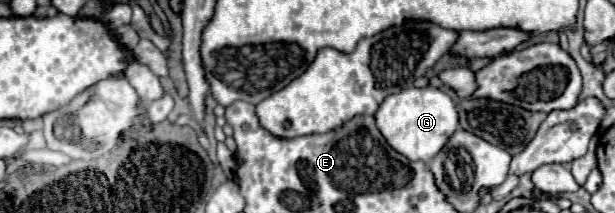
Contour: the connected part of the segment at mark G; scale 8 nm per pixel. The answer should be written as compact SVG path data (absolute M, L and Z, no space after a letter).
M405 88L399 94L387 96L375 114L377 128L387 144L409 160L429 162L451 138L459 126L455 102L439 88Z

